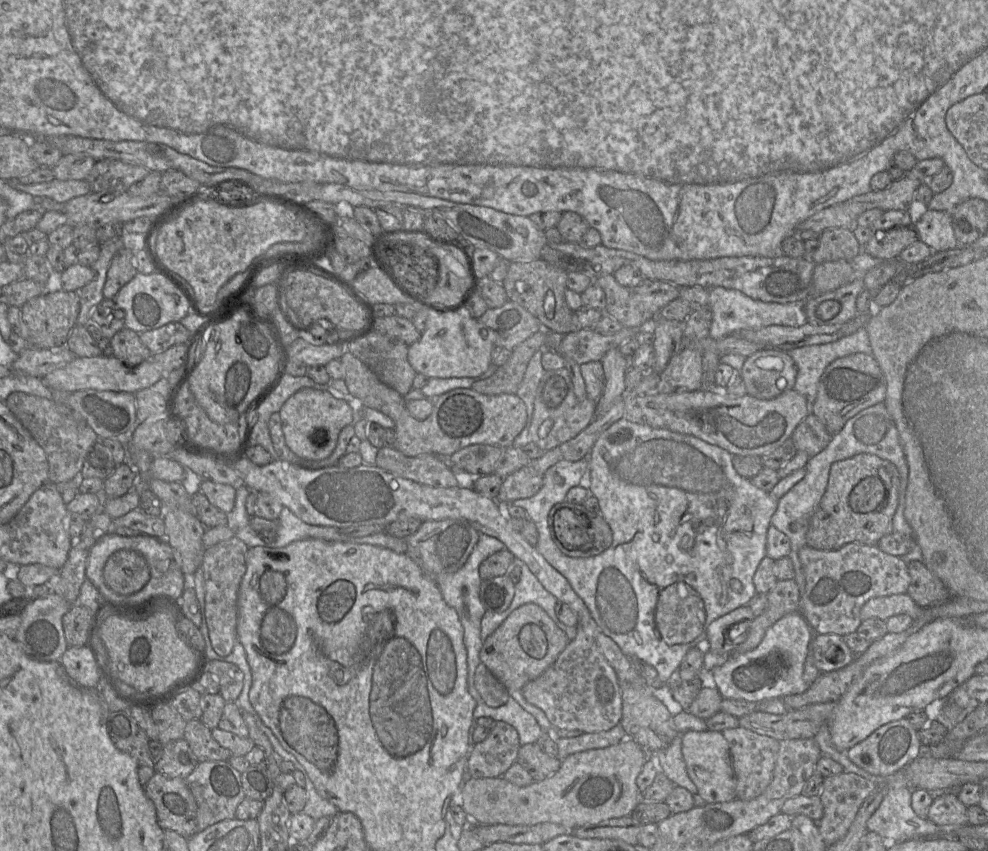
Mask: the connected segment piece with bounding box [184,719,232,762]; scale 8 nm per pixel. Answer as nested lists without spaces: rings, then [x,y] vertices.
[[[199,719],[186,722],[184,739],[188,742],[198,762],[228,761],[232,755],[212,737],[211,730]]]

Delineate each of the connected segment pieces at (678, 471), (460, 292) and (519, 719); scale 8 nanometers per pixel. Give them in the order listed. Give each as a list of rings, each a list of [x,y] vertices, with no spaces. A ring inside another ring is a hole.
[[[624,417],[615,422],[612,426],[610,426],[607,430],[605,430],[598,440],[595,442],[592,450],[590,451],[590,461],[589,461],[589,471],[590,471],[590,486],[589,492],[590,494],[594,495],[599,502],[600,505],[600,513],[608,523],[612,530],[612,544],[611,546],[605,550],[604,552],[589,558],[572,558],[565,554],[563,554],[556,544],[553,542],[552,537],[550,535],[549,540],[553,544],[553,548],[548,547],[548,551],[545,551],[544,556],[549,559],[552,565],[556,568],[556,570],[560,573],[563,573],[563,576],[566,576],[568,579],[569,584],[575,591],[575,593],[583,600],[586,607],[588,608],[592,618],[594,619],[595,623],[597,624],[600,631],[610,637],[621,649],[621,651],[627,657],[635,657],[651,666],[653,666],[659,678],[663,683],[668,684],[668,680],[672,673],[677,670],[682,662],[686,653],[694,648],[694,647],[705,647],[706,648],[706,632],[707,628],[712,621],[715,619],[731,612],[732,610],[747,605],[750,599],[757,593],[754,583],[753,583],[753,576],[755,571],[760,563],[760,561],[766,556],[766,543],[767,543],[767,531],[769,526],[771,525],[771,517],[773,516],[774,512],[777,508],[778,500],[773,498],[768,492],[765,492],[752,484],[750,479],[743,478],[740,476],[733,467],[732,464],[733,455],[730,454],[727,450],[720,448],[719,446],[709,444],[695,436],[681,434],[678,432],[673,432],[668,429],[663,428],[653,428],[648,425],[633,423],[625,419]]]
[[[394,231],[385,236],[389,241],[407,241],[434,254],[439,261],[439,279],[433,291],[426,297],[431,304],[453,308],[460,305],[475,290],[470,262],[466,254],[448,241],[436,240],[426,232]]]
[[[473,686],[473,689],[478,696],[472,696],[476,701],[473,720],[469,729],[469,737],[470,740],[472,739],[472,743],[473,732],[478,725],[477,720],[480,717],[490,717],[495,722],[503,721],[513,726],[518,732],[521,745],[536,743],[543,733],[546,733],[533,715],[525,711],[511,696],[504,705],[492,708],[484,703],[475,686]]]

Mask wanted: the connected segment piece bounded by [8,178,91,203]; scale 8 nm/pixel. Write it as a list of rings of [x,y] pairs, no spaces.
[[[17,179],[8,180],[16,190],[32,196],[50,197],[58,203],[66,203],[72,198],[91,193],[90,185],[86,180],[58,180],[36,184],[22,184]]]

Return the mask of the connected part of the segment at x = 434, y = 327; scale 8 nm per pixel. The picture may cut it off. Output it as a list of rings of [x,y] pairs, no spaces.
[[[428,309],[426,329],[418,341],[409,345],[408,361],[416,373],[429,378],[476,377],[490,367],[494,347],[494,333],[465,311],[440,313]]]

